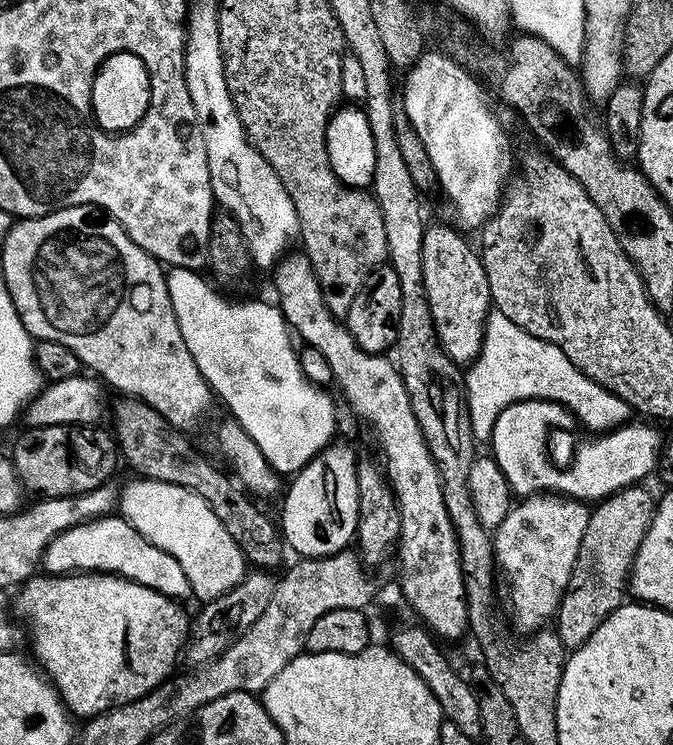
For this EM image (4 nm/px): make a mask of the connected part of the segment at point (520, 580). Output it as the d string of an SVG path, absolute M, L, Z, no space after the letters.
M559 494L529 496L516 503L495 525L494 551L499 571L504 571L512 587L508 592L512 624L524 632L522 634L535 634L560 608L582 546L582 534L586 534L590 508L585 501Z

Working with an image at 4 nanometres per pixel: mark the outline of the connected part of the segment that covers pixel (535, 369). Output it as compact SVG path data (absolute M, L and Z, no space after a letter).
M495 310L488 313L480 352L466 372L466 399L472 434L480 442L491 441L494 424L502 410L519 400L552 400L567 408L585 429L596 434L629 423L633 415L629 404L582 374L558 346L534 338L534 334L522 326L514 326L506 314Z

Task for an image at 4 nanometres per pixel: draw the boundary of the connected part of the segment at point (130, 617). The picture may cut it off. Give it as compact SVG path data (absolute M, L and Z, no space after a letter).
M74 572L66 576L37 574L19 585L16 594L15 611L20 611L25 622L32 624L35 663L76 718L98 716L111 708L140 700L161 687L171 677L168 675L175 670L176 659L181 659L184 645L188 643L190 612L188 616L185 605L124 576L111 576L109 572Z

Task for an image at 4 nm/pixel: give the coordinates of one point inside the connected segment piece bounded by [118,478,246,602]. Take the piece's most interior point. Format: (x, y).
(175, 519)

